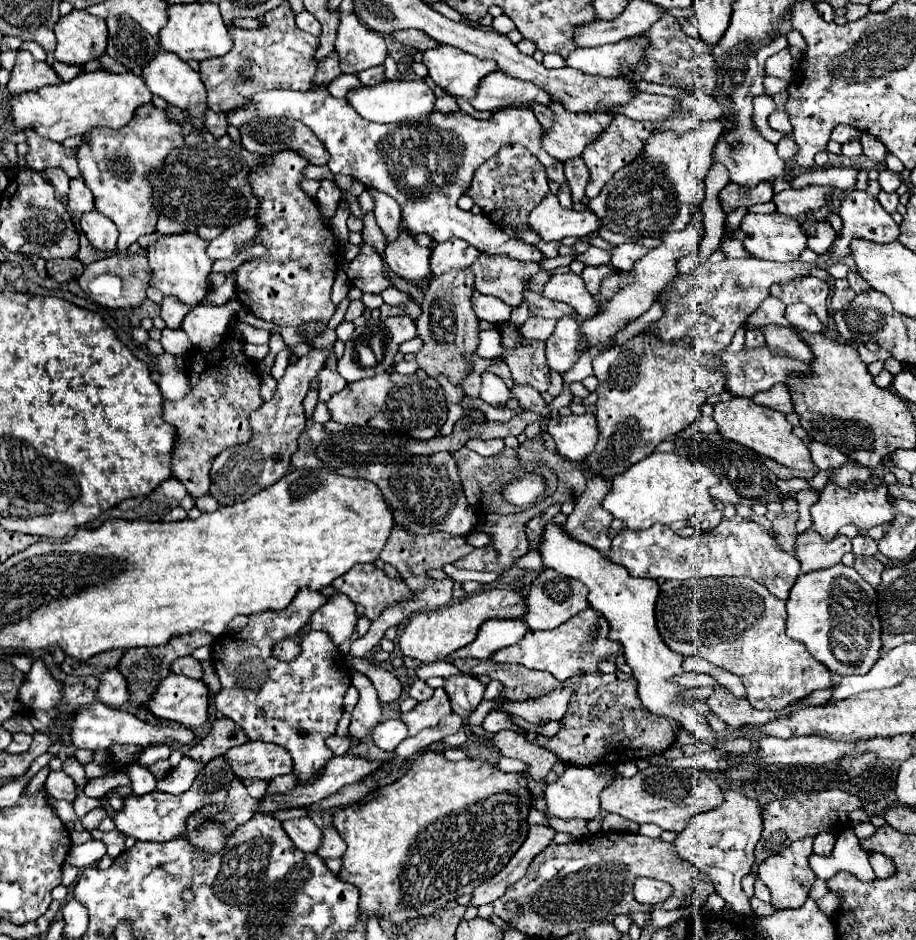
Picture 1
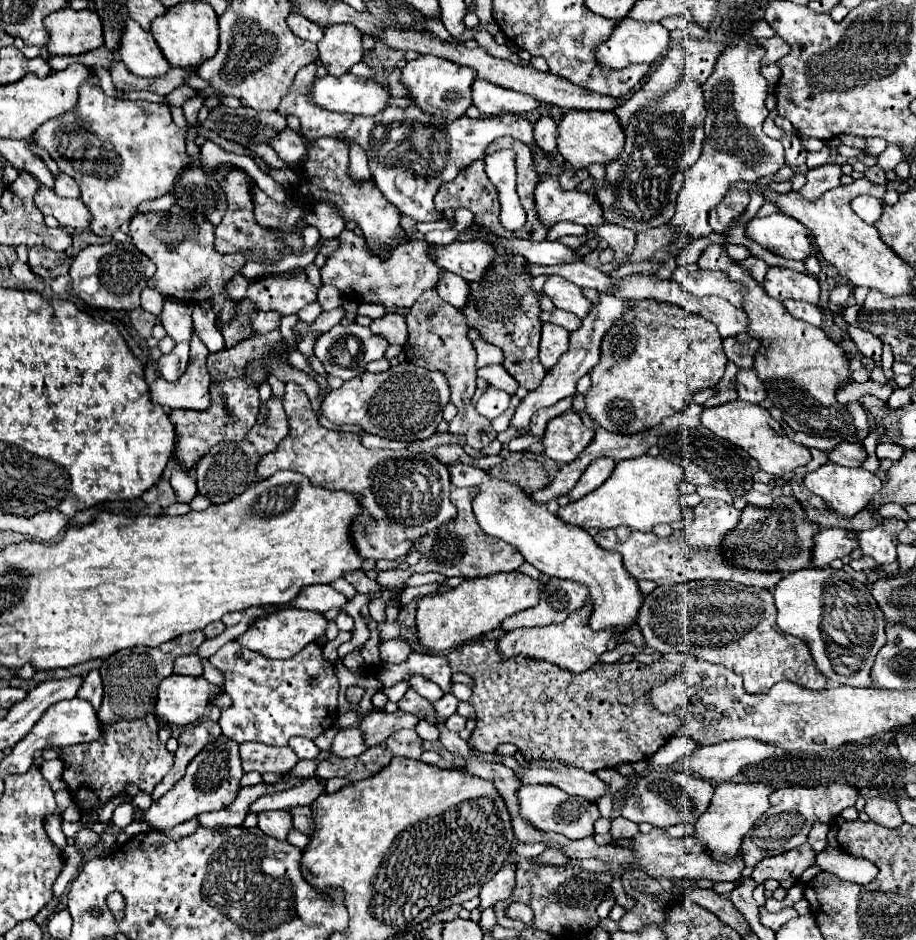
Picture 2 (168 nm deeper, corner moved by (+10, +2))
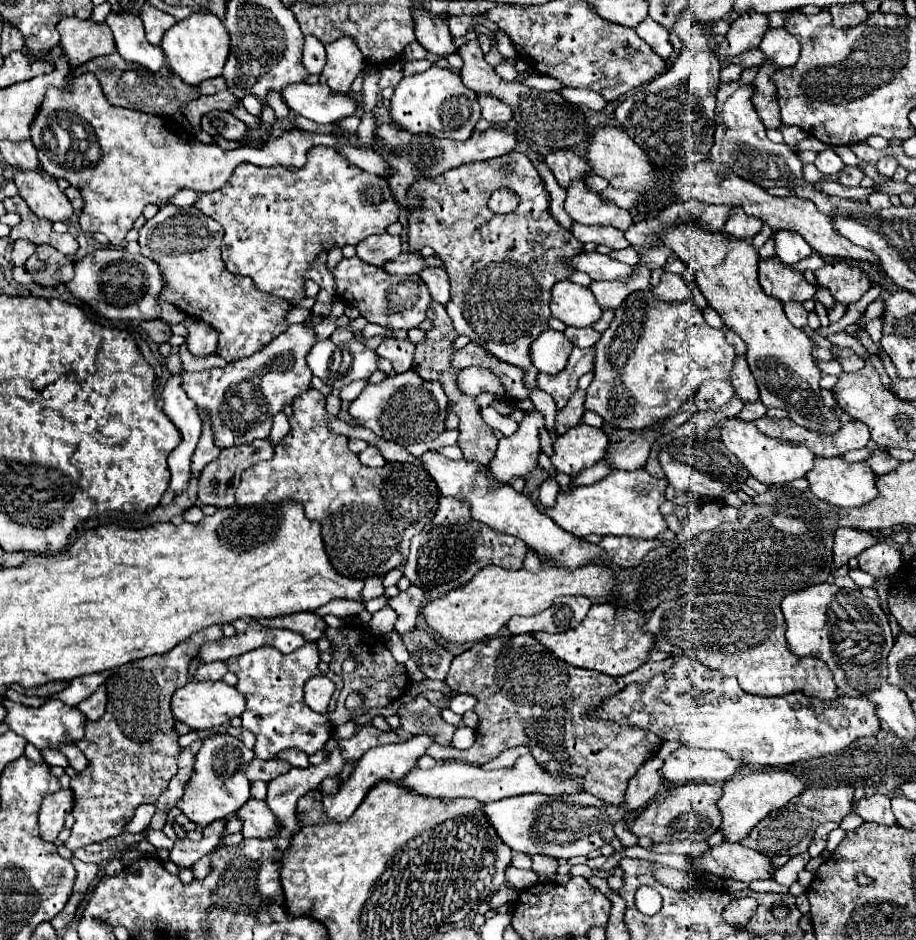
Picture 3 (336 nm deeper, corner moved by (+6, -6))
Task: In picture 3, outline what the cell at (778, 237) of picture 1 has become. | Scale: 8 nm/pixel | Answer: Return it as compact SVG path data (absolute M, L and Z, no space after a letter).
M777 230L773 238L775 238L775 252L777 252L779 260L787 266L807 258L813 252L813 248L797 232Z

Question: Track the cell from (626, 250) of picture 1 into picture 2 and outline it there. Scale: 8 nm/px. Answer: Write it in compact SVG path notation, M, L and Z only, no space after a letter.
M601 224L595 228L595 232L615 250L615 260L623 264L629 252L633 250L635 234L631 230L625 230L625 226L613 226L613 224Z

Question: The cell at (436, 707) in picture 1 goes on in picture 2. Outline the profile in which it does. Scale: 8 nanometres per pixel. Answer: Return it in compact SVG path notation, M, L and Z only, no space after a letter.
M373 710L359 722L359 730L361 730L367 746L377 746L397 730L415 728L417 722L419 722L417 716L405 714L401 710L397 710L395 714L387 714L383 710Z

